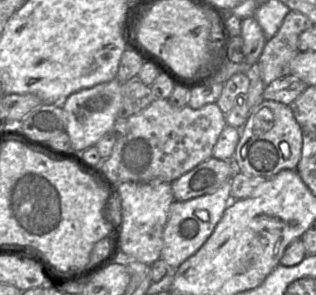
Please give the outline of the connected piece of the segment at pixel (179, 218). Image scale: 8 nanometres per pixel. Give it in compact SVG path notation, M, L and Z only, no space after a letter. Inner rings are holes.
M226 180L222 184L222 186L212 194L202 195L202 196L187 200L187 201L174 201L171 204L170 209L169 209L169 216L168 216L168 219L167 219L167 222L166 222L166 225L165 225L165 228L164 228L164 232L163 232L163 248L162 248L162 251L161 251L161 258L166 262L166 264L169 266L169 268L171 270L177 269L186 259L188 259L190 256L195 254L202 247L202 245L206 242L206 240L213 233L217 223L222 218L222 215L223 215L226 207L230 204L230 201L231 200L239 200L239 199L231 198L230 190L231 190L231 180Z

